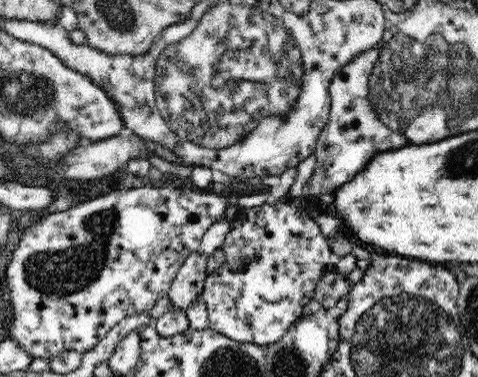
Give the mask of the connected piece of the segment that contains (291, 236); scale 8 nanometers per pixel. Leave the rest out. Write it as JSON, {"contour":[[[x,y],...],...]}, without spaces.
{"contour":[[[288,200],[284,201],[284,203],[275,205],[265,203],[263,206],[240,208],[237,214],[238,216],[232,221],[231,231],[227,234],[227,237],[224,240],[224,246],[222,247],[226,262],[223,266],[216,268],[215,272],[208,274],[208,278],[204,283],[204,290],[202,291],[202,299],[207,305],[209,319],[208,327],[210,329],[213,329],[223,336],[227,336],[227,338],[231,340],[236,340],[237,342],[253,343],[265,347],[268,344],[273,344],[274,342],[281,340],[281,338],[287,334],[289,328],[293,326],[293,323],[303,318],[303,308],[314,299],[319,280],[323,278],[323,275],[327,271],[335,268],[334,265],[340,261],[340,257],[332,252],[329,240],[323,236],[320,227],[316,222],[309,218],[309,216],[301,214],[297,209],[296,203],[292,204]]]}

